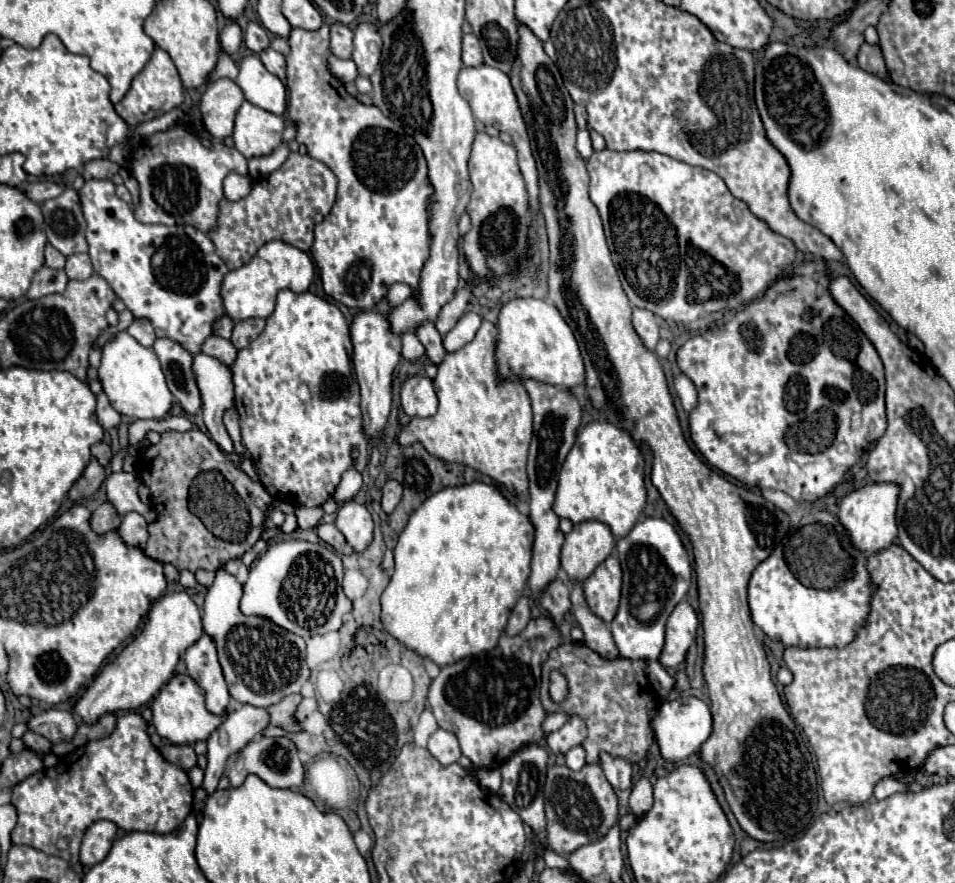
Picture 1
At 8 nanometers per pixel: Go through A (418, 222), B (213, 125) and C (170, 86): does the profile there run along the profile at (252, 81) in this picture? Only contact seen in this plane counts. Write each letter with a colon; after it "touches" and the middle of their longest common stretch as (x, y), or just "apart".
A: touches (287, 99)
B: touches (240, 89)
C: apart

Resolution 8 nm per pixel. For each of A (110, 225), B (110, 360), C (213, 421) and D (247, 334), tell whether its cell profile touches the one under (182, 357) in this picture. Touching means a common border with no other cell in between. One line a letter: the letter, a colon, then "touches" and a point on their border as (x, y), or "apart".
A: touches (177, 343)
B: touches (163, 373)
C: touches (196, 384)
D: apart

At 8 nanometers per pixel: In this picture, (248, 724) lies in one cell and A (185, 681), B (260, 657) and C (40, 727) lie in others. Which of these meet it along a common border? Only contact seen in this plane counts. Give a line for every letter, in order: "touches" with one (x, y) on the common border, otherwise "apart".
A: touches (218, 725)
B: touches (252, 704)
C: apart

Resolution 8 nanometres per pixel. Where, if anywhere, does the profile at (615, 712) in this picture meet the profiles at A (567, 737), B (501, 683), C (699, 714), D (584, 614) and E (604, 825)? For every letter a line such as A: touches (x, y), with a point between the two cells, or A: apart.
A: touches (584, 724)
B: touches (539, 692)
C: touches (651, 723)
D: touches (598, 652)
E: touches (594, 763)

